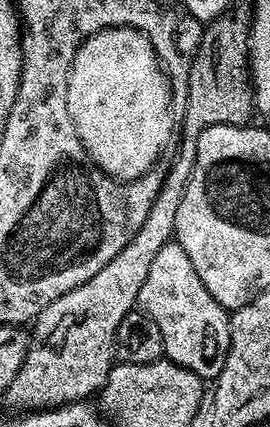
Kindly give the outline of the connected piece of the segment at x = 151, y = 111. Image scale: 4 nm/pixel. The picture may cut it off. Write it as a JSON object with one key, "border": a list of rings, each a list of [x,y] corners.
{"border":[[[105,30],[105,40],[103,40],[103,31],[94,32],[92,36],[87,37],[80,44],[77,54],[73,58],[69,86],[67,87],[67,101],[69,102],[69,114],[73,118],[73,126],[77,130],[77,138],[81,138],[81,146],[86,150],[88,158],[96,161],[99,169],[106,176],[112,176],[114,180],[136,180],[160,163],[159,155],[166,150],[167,143],[171,140],[171,103],[173,103],[173,97],[163,66],[155,57],[155,51],[148,39],[145,46],[115,46],[111,42],[111,38],[107,38],[107,30]]]}

